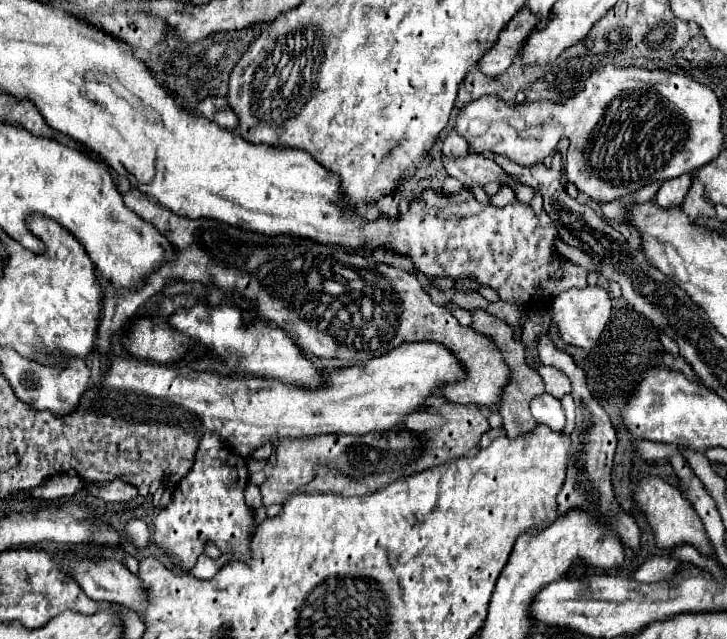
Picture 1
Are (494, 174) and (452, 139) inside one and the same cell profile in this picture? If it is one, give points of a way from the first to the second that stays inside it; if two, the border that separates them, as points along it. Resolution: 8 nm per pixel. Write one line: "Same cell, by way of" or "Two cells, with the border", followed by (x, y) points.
Two cells, with the border (443, 156), (446, 156), (447, 158), (449, 158), (449, 160), (460, 160), (461, 158), (467, 157), (469, 155), (469, 152)

